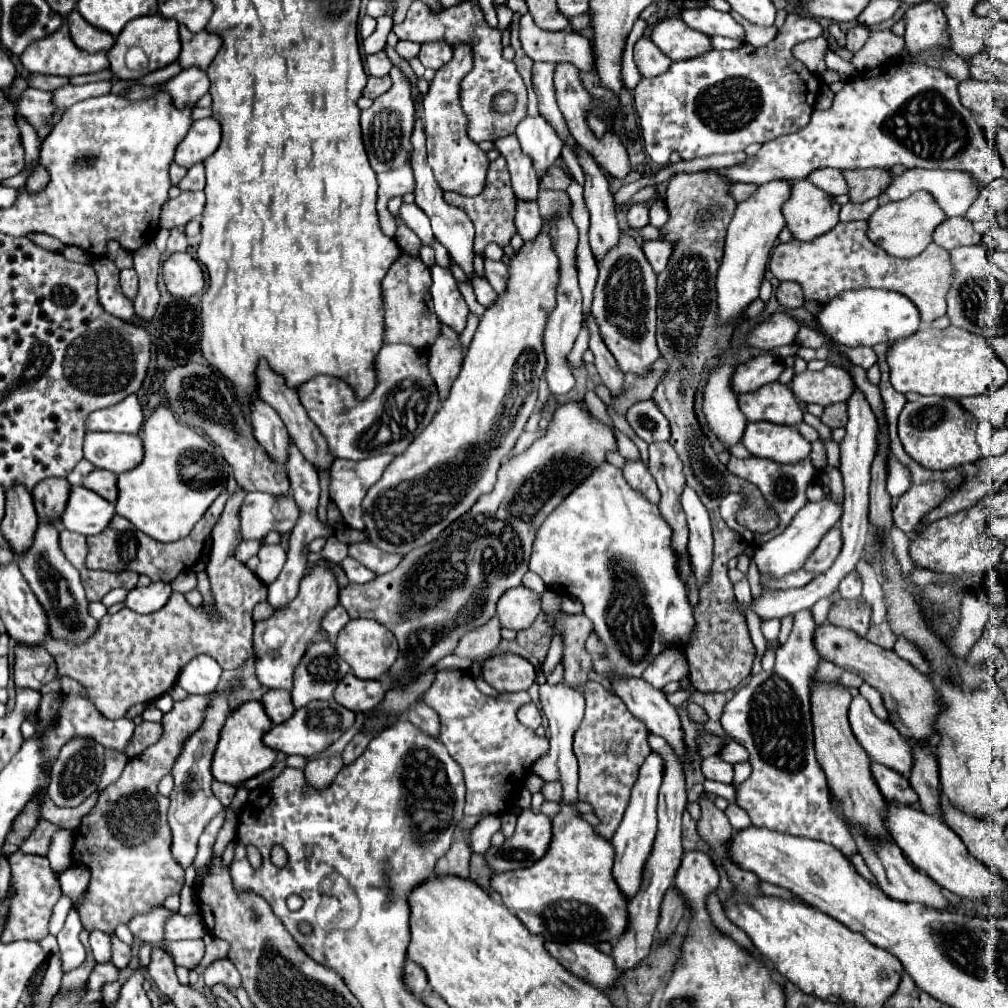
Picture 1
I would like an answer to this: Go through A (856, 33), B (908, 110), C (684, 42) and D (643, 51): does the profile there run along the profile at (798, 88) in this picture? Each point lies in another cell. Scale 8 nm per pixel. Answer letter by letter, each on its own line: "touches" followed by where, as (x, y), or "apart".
A: apart
B: touches (790, 133)
C: touches (694, 58)
D: touches (659, 74)

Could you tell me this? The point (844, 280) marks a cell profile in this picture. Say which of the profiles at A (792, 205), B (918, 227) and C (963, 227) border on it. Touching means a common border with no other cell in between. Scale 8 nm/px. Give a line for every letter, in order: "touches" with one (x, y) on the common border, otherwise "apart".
A: touches (818, 235)
B: touches (886, 251)
C: touches (941, 246)

